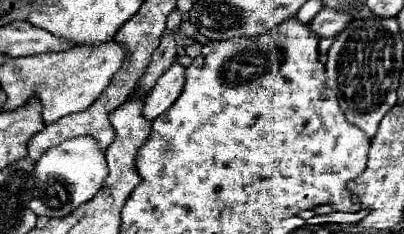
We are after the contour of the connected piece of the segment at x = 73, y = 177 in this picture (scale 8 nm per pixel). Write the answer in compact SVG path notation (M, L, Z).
M78 136L68 142L62 142L56 148L46 150L34 166L34 188L30 190L28 208L36 216L62 218L70 214L80 204L88 202L108 178L108 160L104 150L100 150L98 140L92 136Z

